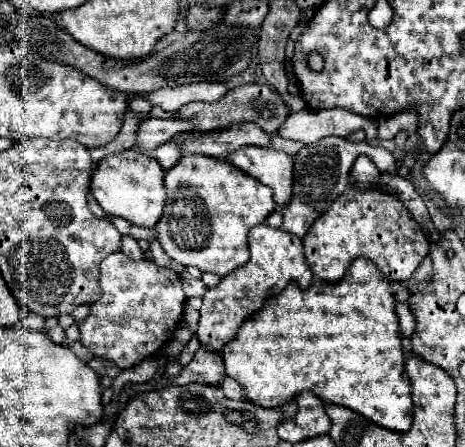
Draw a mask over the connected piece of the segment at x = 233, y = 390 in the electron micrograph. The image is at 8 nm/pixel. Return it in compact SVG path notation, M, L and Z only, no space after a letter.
M225 375L225 377L221 379L221 385L219 385L219 387L223 389L223 393L225 393L229 399L239 399L239 401L245 399L245 395L243 395L239 383L237 383L235 379L231 379L229 375Z

